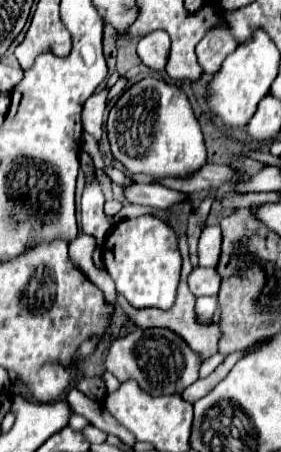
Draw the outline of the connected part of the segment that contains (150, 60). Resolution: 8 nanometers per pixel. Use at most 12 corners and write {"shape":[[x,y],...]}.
{"shape":[[162,30],[138,42],[142,64],[164,70],[170,38]]}

